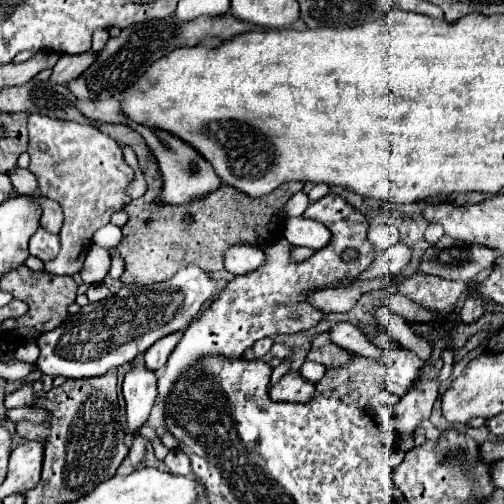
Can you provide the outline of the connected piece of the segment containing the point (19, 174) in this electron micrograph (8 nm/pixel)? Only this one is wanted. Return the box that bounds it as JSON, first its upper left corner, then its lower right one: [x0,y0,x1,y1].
[9,168,37,194]

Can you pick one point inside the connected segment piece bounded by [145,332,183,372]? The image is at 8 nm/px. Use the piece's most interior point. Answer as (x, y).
(155, 358)

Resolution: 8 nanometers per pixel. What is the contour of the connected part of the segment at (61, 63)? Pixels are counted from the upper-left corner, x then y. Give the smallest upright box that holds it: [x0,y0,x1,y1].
[51,52,99,84]

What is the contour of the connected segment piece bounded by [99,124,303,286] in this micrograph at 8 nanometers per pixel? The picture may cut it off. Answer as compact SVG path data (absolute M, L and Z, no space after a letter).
M103 124L99 130L135 150L139 168L143 170L143 176L147 180L145 196L133 200L129 208L125 206L129 222L127 226L123 226L123 240L117 246L121 256L125 258L125 272L121 276L123 284L145 286L163 282L169 278L167 274L175 274L185 264L197 264L199 268L205 268L205 272L223 270L223 254L229 246L237 242L255 246L269 242L269 230L279 226L279 222L283 226L283 220L279 220L281 206L303 188L303 182L285 182L269 196L251 198L243 192L237 192L237 188L233 186L221 184L217 192L211 192L209 196L197 198L189 204L161 204L161 172L157 168L157 160L153 160L153 152L149 152L149 146L141 138L141 134L137 134L127 124Z

